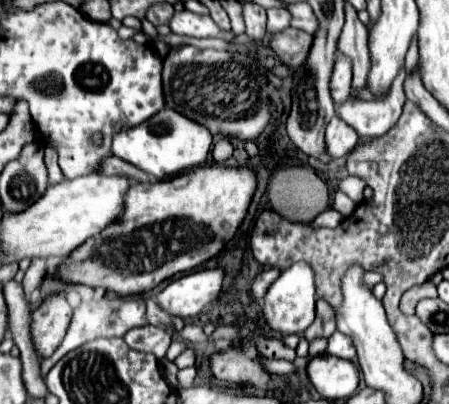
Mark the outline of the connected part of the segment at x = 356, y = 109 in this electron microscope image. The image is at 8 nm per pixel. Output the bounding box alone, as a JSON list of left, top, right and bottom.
[338,68,406,138]

